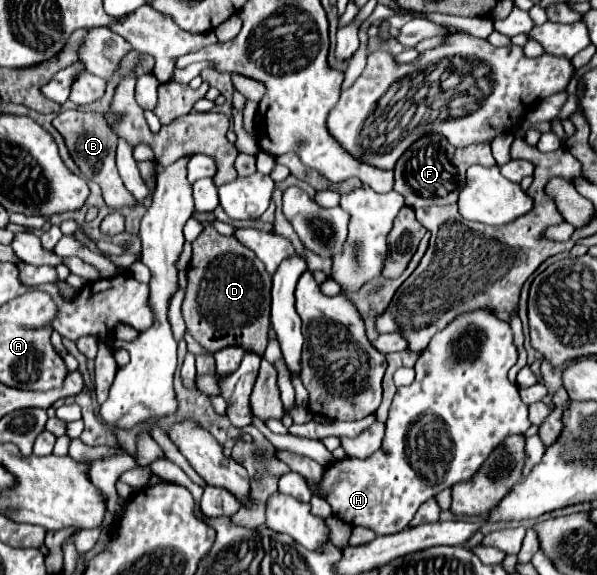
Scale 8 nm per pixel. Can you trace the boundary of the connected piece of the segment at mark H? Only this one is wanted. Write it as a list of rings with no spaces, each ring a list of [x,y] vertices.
[[[484,309],[458,315],[444,331],[434,335],[428,349],[418,357],[414,383],[400,387],[395,394],[382,447],[364,461],[334,461],[326,469],[316,495],[324,497],[330,503],[334,517],[344,523],[366,525],[374,529],[376,535],[390,535],[406,529],[424,501],[458,481],[468,481],[492,449],[504,441],[504,437],[512,433],[526,433],[530,427],[528,405],[522,403],[518,387],[508,381],[508,371],[516,359],[518,351],[508,323]]]

